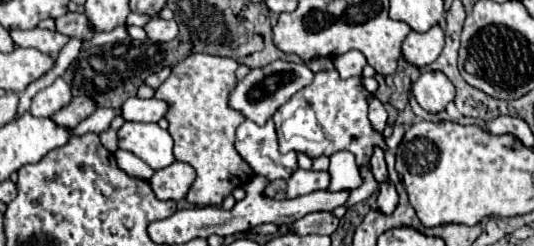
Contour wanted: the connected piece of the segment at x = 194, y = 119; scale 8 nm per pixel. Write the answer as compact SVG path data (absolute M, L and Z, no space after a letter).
M205 53L189 55L179 61L169 79L155 91L155 97L167 101L169 133L175 141L175 159L189 163L197 171L197 179L187 191L185 199L191 205L221 205L233 189L251 181L251 167L235 151L235 129L245 121L239 111L229 109L227 97L237 85L237 63L229 57L215 57Z

